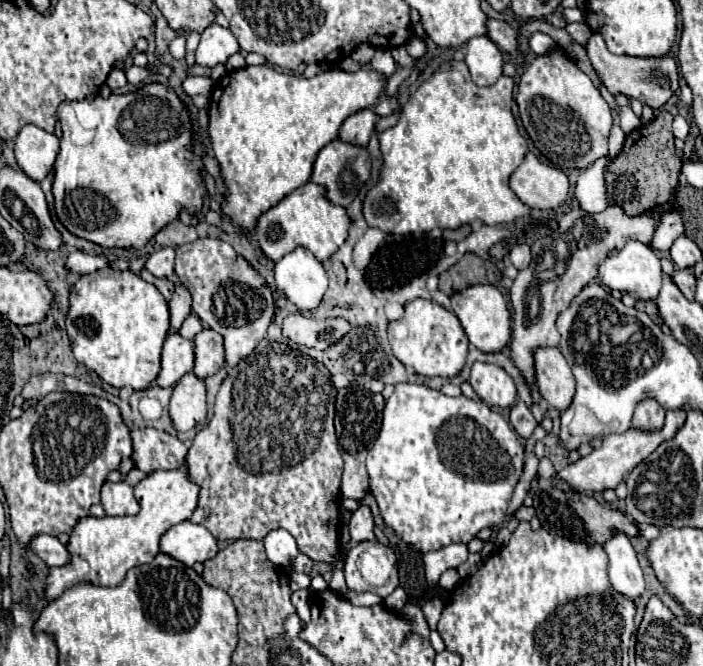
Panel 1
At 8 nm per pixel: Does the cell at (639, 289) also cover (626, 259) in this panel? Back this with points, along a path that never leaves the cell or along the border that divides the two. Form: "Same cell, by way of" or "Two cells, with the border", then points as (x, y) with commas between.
Same cell, by way of (638, 273)

